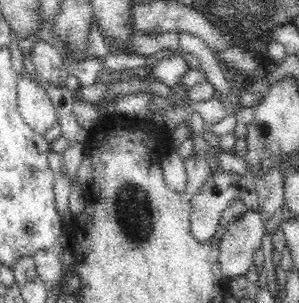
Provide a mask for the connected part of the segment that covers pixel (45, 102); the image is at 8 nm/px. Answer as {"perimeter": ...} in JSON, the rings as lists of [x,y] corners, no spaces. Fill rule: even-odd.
{"perimeter":[[[25,70],[17,81],[17,108],[28,127],[38,133],[46,133],[57,122],[55,103]]]}

